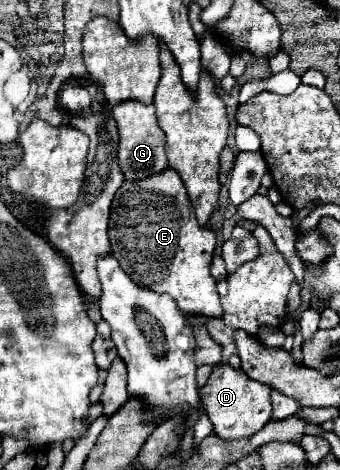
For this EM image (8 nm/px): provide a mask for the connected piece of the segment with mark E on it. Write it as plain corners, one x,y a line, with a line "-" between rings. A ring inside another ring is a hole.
172,168
120,186
112,202
108,234
114,258
134,284
158,294
170,294
186,316
220,318
220,296
210,274
216,234
198,226
194,208
182,190
182,180

